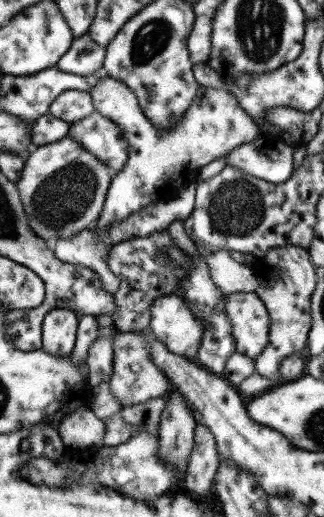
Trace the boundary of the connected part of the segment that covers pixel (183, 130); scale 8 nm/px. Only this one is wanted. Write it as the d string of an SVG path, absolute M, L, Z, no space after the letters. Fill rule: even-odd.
M108 76L100 78L89 93L94 110L114 121L128 141L128 161L112 178L103 210L94 222L94 232L100 241L106 239L108 227L114 223L150 203L173 199L180 190L198 179L202 167L226 157L240 144L248 144L263 134L227 88L199 85L199 94L190 103L186 114L169 129L156 127L140 108L133 90L119 80Z

